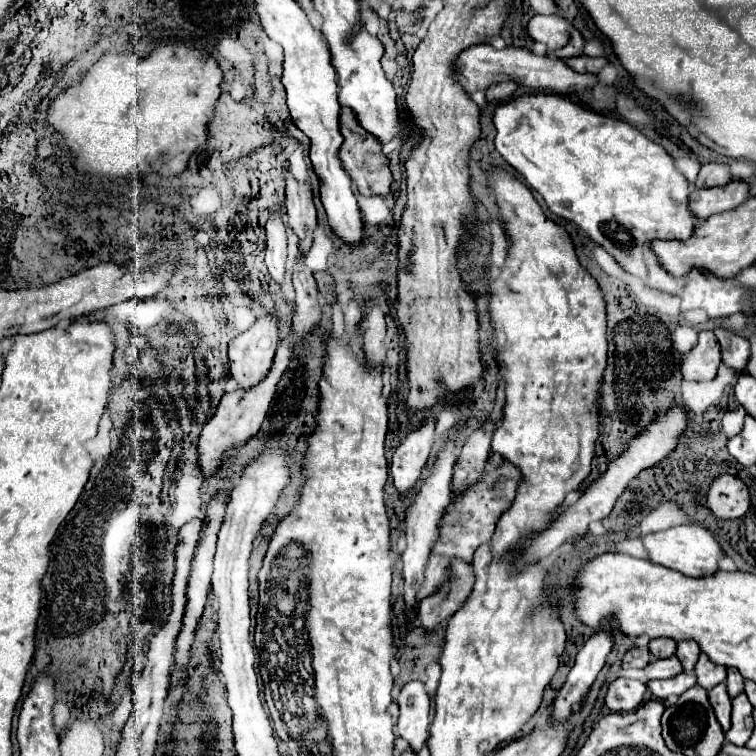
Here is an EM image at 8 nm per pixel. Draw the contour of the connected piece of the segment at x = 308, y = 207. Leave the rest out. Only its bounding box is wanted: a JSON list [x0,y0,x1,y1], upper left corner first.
[283,169,317,255]

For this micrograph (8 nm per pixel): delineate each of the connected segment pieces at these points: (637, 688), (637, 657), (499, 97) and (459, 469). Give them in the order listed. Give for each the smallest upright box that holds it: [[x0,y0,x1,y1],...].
[[605,677,647,711],[623,647,651,669],[487,81,517,101],[453,427,493,491]]

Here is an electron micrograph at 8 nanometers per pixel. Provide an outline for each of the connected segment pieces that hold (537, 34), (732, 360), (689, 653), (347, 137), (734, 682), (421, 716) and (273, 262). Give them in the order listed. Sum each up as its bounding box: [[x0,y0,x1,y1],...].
[[527,15,581,59],[713,327,749,371],[675,641,701,673],[339,107,391,197],[725,667,743,697],[397,681,431,753],[267,213,287,285]]

